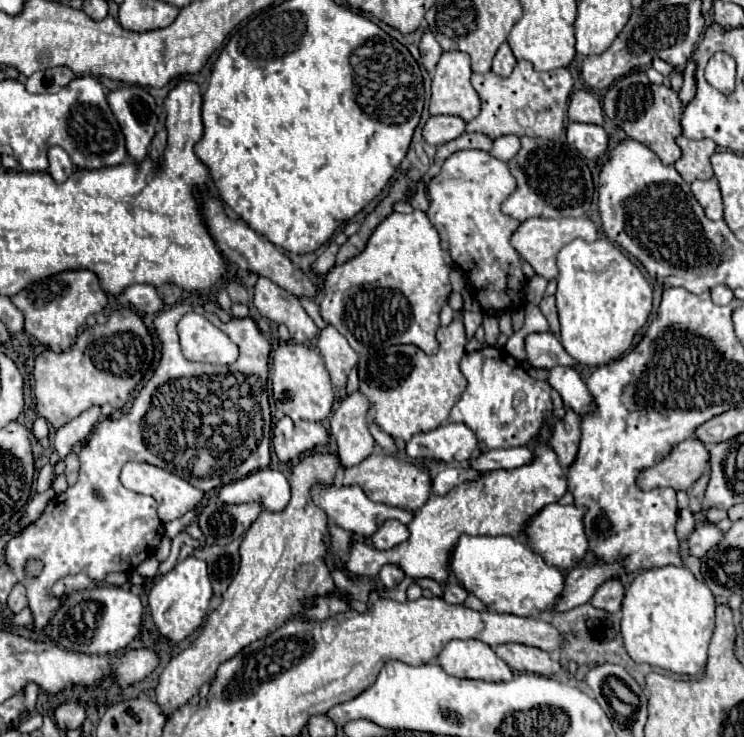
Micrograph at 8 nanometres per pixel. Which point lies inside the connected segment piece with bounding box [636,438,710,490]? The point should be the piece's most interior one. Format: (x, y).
(688, 461)

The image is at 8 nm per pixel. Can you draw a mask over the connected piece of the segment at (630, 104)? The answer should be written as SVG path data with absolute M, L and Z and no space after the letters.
M632 72L608 88L602 106L606 116L616 126L620 126L636 142L642 142L644 146L654 150L654 154L658 154L662 164L674 164L682 156L676 138L682 134L680 118L684 104L680 102L678 94L672 88L664 84L662 86L652 84L644 72Z

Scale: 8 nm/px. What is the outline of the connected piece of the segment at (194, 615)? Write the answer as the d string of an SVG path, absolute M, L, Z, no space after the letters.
M188 556L154 584L148 596L148 604L152 610L152 620L160 630L160 634L174 642L180 642L188 638L202 624L208 612L210 598L212 598L212 584L208 578L206 562L202 562L196 556Z

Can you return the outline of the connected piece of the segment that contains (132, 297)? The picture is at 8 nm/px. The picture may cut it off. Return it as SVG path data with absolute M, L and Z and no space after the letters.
M134 284L130 288L126 288L124 294L118 296L118 300L130 308L134 308L138 314L158 314L164 308L162 298L158 296L154 286L148 284Z

